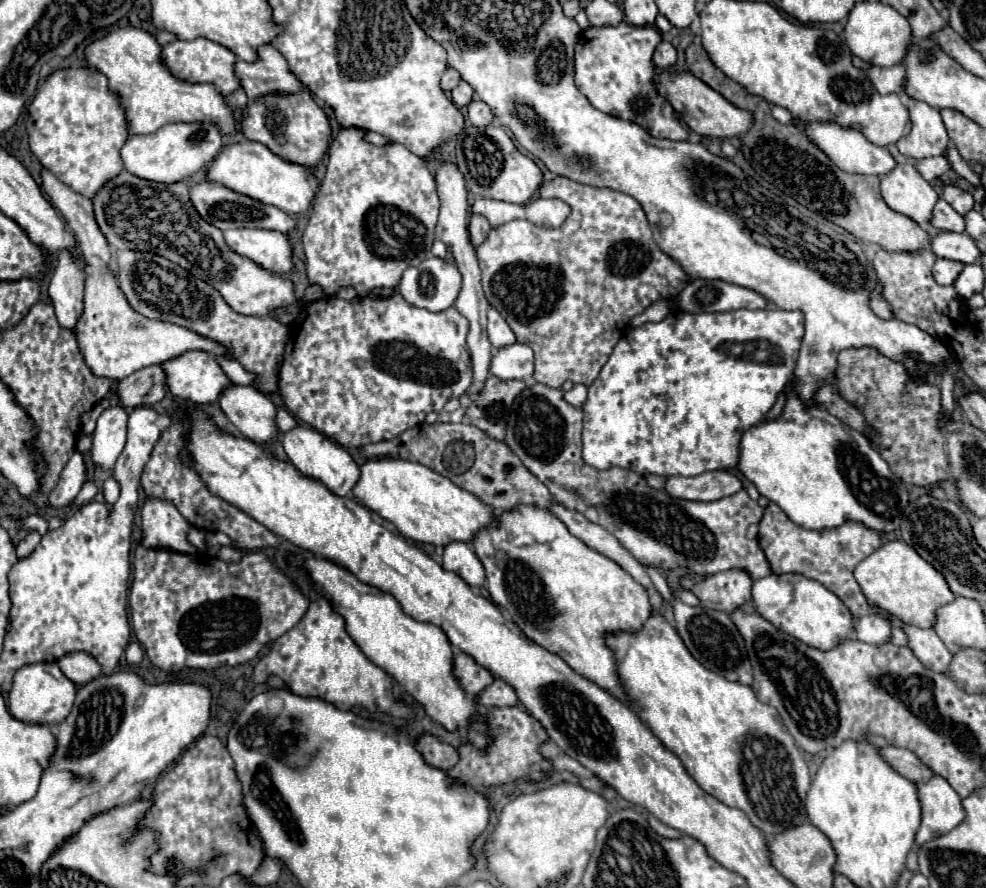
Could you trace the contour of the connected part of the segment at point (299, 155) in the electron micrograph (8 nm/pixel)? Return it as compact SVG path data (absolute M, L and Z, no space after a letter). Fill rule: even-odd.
M296 93L296 95L266 95L248 105L248 111L242 119L242 133L266 145L272 153L282 155L286 161L294 161L300 165L316 167L322 155L328 151L330 145L330 123L324 111L316 105L310 93Z

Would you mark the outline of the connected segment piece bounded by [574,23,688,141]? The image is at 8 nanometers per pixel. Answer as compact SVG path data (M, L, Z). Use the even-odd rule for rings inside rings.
M628 23L602 29L590 27L582 31L574 53L576 87L602 113L634 121L648 129L654 137L686 141L688 129L674 113L670 103L658 95L652 85L652 77L656 73L652 53L660 41L662 37L654 27L634 27Z

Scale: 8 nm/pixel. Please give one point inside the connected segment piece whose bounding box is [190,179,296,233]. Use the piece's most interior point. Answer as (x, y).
(220, 206)

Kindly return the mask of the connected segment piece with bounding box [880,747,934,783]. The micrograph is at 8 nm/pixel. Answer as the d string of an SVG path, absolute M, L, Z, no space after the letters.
M882 747L880 753L884 755L884 759L906 779L914 781L914 783L924 783L930 777L934 777L934 771L930 767L926 767L912 751L902 749L902 747Z

